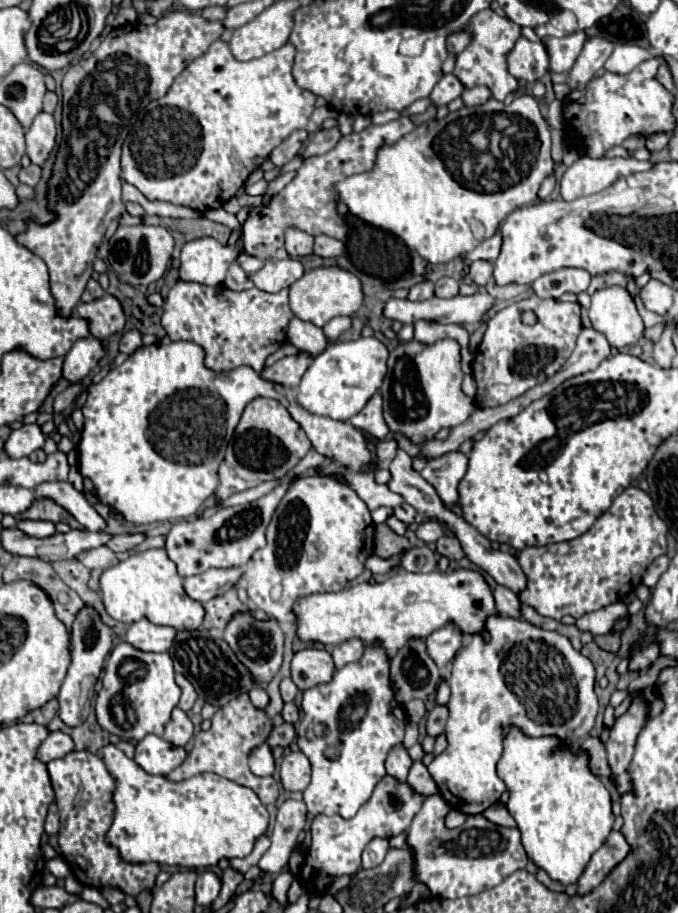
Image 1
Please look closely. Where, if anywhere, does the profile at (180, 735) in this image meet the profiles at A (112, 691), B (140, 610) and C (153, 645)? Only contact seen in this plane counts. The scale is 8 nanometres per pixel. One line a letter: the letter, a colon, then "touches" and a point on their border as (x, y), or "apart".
A: touches (168, 721)
B: apart
C: apart

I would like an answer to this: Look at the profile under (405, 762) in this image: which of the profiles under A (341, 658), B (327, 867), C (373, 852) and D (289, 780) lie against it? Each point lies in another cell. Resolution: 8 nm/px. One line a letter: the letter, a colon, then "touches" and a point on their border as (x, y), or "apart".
A: apart
B: touches (396, 778)
C: apart
D: apart

